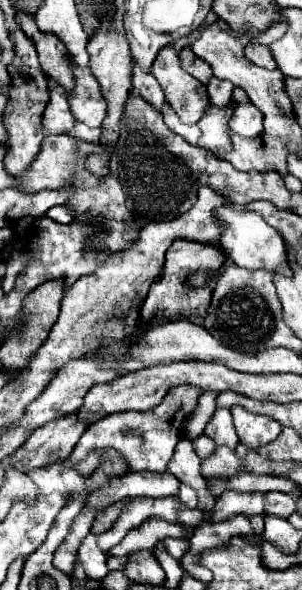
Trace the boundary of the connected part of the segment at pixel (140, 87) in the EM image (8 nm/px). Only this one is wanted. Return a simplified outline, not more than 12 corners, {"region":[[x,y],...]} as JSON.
{"region":[[134,63],[132,91],[156,111],[164,109],[164,93],[150,71]]}

